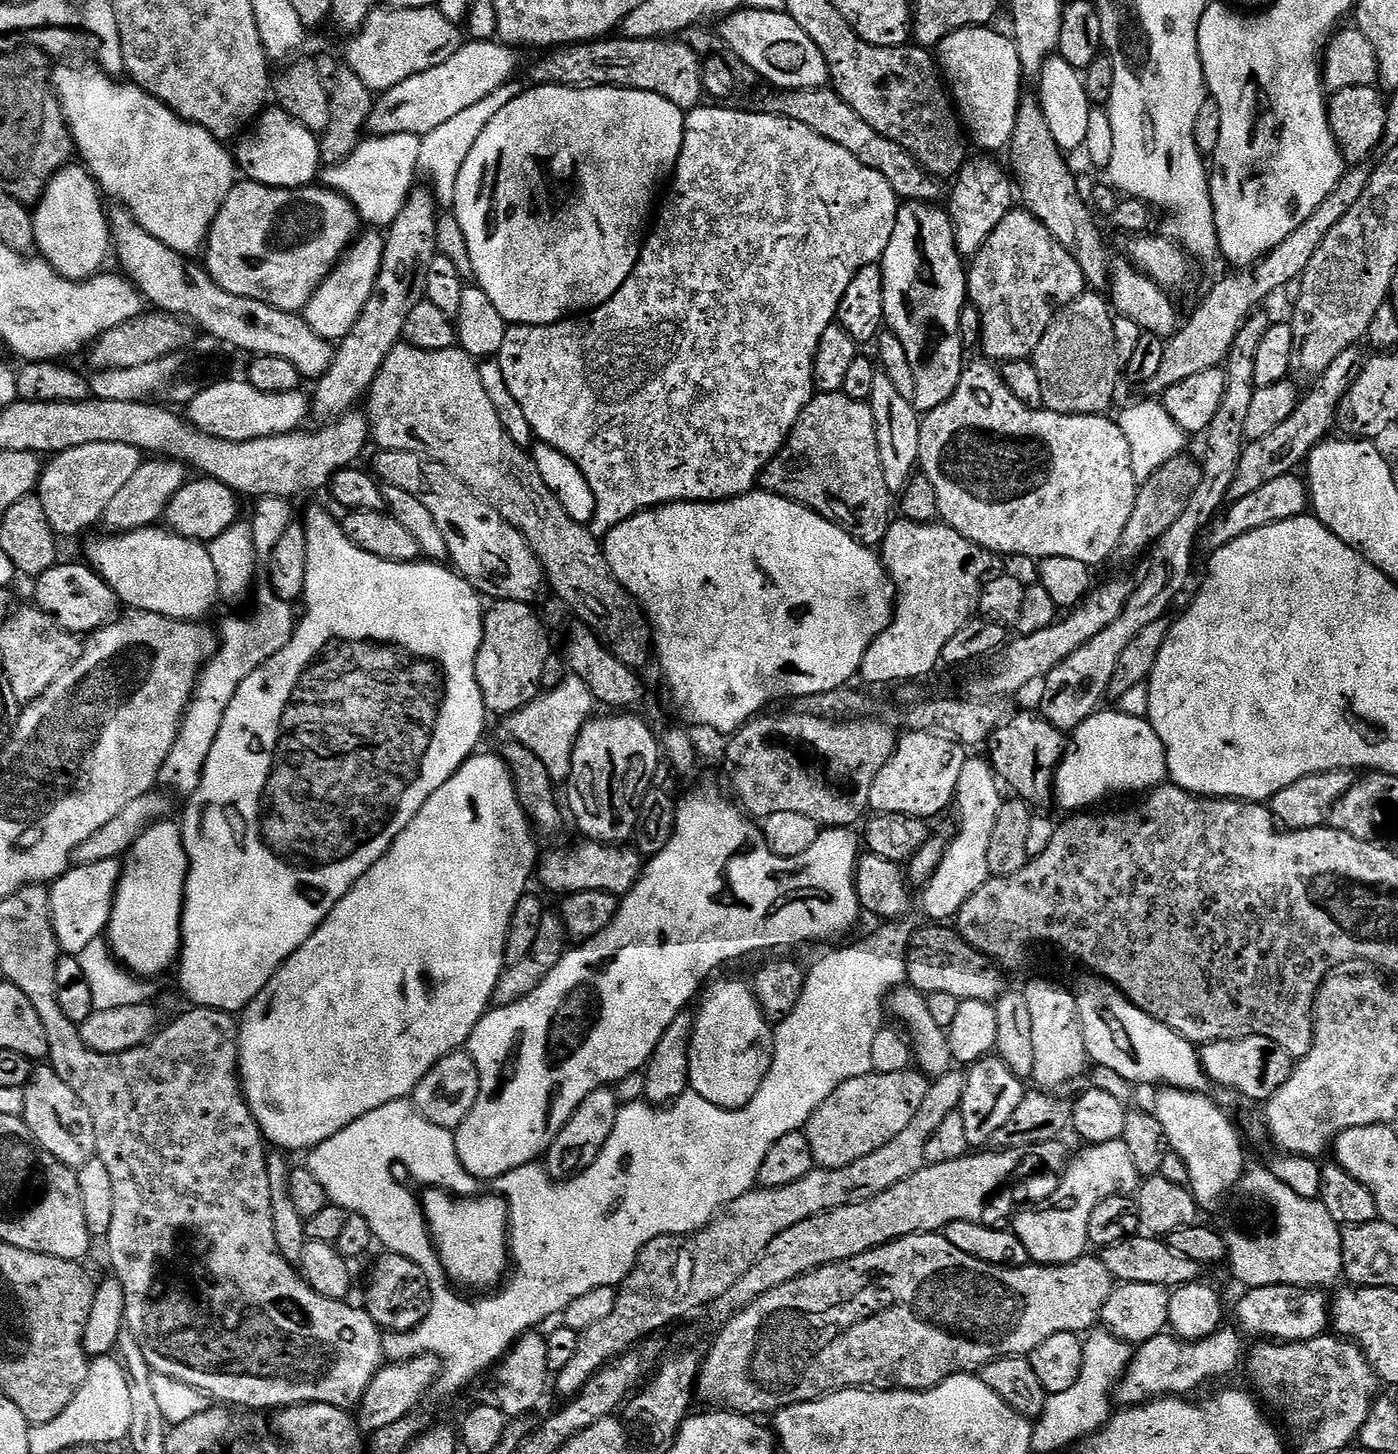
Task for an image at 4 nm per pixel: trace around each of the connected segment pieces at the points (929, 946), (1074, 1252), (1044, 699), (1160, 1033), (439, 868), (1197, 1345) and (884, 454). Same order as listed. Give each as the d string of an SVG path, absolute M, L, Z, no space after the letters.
M948 926L917 927L908 944L905 956L907 983L925 994L950 994L959 1000L987 1000L994 1002L1006 991L1005 973L996 961L974 950Z
M1123 1139L1089 1144L1081 1149L1077 1156L1075 1153L1074 1159L1064 1169L1058 1190L1052 1196L1050 1203L1047 1206L1025 1208L1015 1217L1014 1231L1022 1242L1022 1246L1026 1246L1029 1261L1047 1266L1049 1264L1069 1264L1080 1259L1090 1248L1088 1223L1090 1214L1094 1214L1094 1206L1098 1206L1098 1202L1106 1202L1106 1198L1132 1196L1142 1183L1142 1177L1138 1174L1134 1162L1130 1158L1130 1150Z
M1255 312L1245 320L1228 351L1223 365L1224 388L1221 405L1204 433L1204 456L1200 458L1202 478L1190 496L1190 501L1183 508L1181 517L1153 545L1147 557L1148 569L1145 570L1140 584L1138 580L1133 587L1122 614L1118 614L1118 618L1114 618L1114 622L1110 622L1110 626L1106 626L1102 634L1094 634L1094 638L1090 638L1086 646L1078 646L1078 650L1074 650L1074 654L1070 654L1066 662L1050 670L1050 674L1042 681L1044 689L1040 692L1039 715L1062 733L1075 732L1078 726L1082 726L1082 722L1086 722L1086 718L1090 718L1092 713L1101 707L1100 699L1108 692L1110 678L1114 675L1114 668L1122 650L1144 626L1169 615L1168 607L1179 598L1180 591L1187 586L1188 579L1192 576L1196 540L1223 509L1230 486L1237 476L1241 450L1246 443L1247 415L1257 389L1254 382L1254 360L1257 358L1259 343L1272 323L1271 317L1262 313Z
M1088 978L1081 986L1080 992L1075 993L1076 1005L1078 1006L1078 1018L1082 1026L1082 1038L1086 1042L1088 1059L1093 1065L1101 1064L1108 1072L1129 1080L1132 1086L1139 1084L1153 1084L1164 1088L1177 1088L1183 1092L1207 1093L1210 1081L1204 1067L1200 1065L1197 1045L1192 1044L1186 1038L1179 1036L1170 1026L1150 1018L1134 1002L1130 1002L1117 990L1113 984L1103 978Z
M473 754L469 756L467 762L428 799L426 806L422 806L422 810L418 810L418 814L406 826L406 830L402 830L402 834L398 834L398 838L388 848L388 853L382 858L378 858L378 862L374 862L374 866L370 866L370 870L366 870L364 877L337 902L331 914L320 923L316 933L276 971L274 978L270 978L270 982L267 986L263 988L263 990L248 1003L247 1008L244 1009L242 1019L239 1021L240 1085L244 1088L246 1102L258 1122L260 1135L264 1137L265 1141L267 1141L273 1149L283 1150L288 1154L293 1154L292 1152L301 1152L301 1154L307 1153L309 1150L317 1148L322 1142L326 1142L326 1138L334 1138L334 1134L338 1134L338 1130L346 1130L346 1126L350 1126L350 1122L358 1122L358 1118L362 1118L362 1114L370 1114L370 1110L378 1110L378 1106L386 1106L386 1102L409 1099L409 1097L415 1093L418 1082L422 1082L422 1078L426 1078L426 1074L430 1074L430 1070L439 1060L446 1058L451 1052L463 1049L465 1045L467 1045L474 1026L478 1026L478 1022L484 1017L484 1013L489 1011L490 1005L492 1004L494 986L498 986L500 973L503 972L506 967L504 962L504 947L506 946L506 938L508 937L508 927L510 926L512 915L514 914L514 906L518 906L520 899L529 891L528 879L530 879L531 876L533 879L534 873L537 871L538 852L536 856L537 837L534 835L534 825L532 821L528 819L527 814L524 813L524 807L518 802L518 794L516 793L516 787L512 781L512 771L508 769L508 764L504 761L503 755L480 755L481 754Z
M1228 1326L1197 1341L1182 1340L1175 1334L1162 1331L1135 1349L1128 1369L1116 1386L1115 1403L1124 1408L1135 1408L1137 1404L1147 1404L1149 1400L1187 1397L1192 1394L1188 1392L1202 1387L1207 1380L1220 1380L1230 1375L1239 1364L1241 1367L1245 1356L1246 1347L1239 1334Z
M877 371L874 378L874 394L870 403L874 426L878 430L878 458L882 458L882 474L886 477L886 486L893 494L903 493L918 472L921 413L917 412L911 400L898 394L894 382L890 382L890 378L886 378L882 371Z

